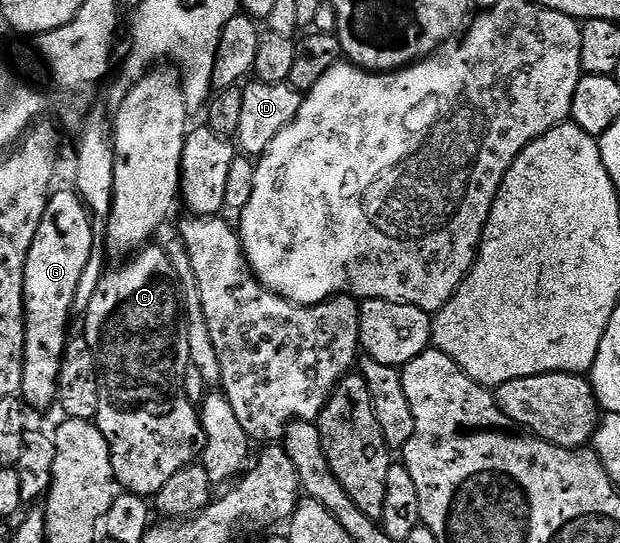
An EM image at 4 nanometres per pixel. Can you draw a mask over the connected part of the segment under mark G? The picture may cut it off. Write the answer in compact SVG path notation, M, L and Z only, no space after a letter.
M71 188L59 189L48 198L48 206L42 215L42 223L38 223L38 231L24 268L24 378L19 392L23 400L36 409L48 409L51 405L53 408L57 400L56 380L60 378L60 360L70 340L68 320L74 317L75 295L91 253L92 218L89 210L78 192Z

